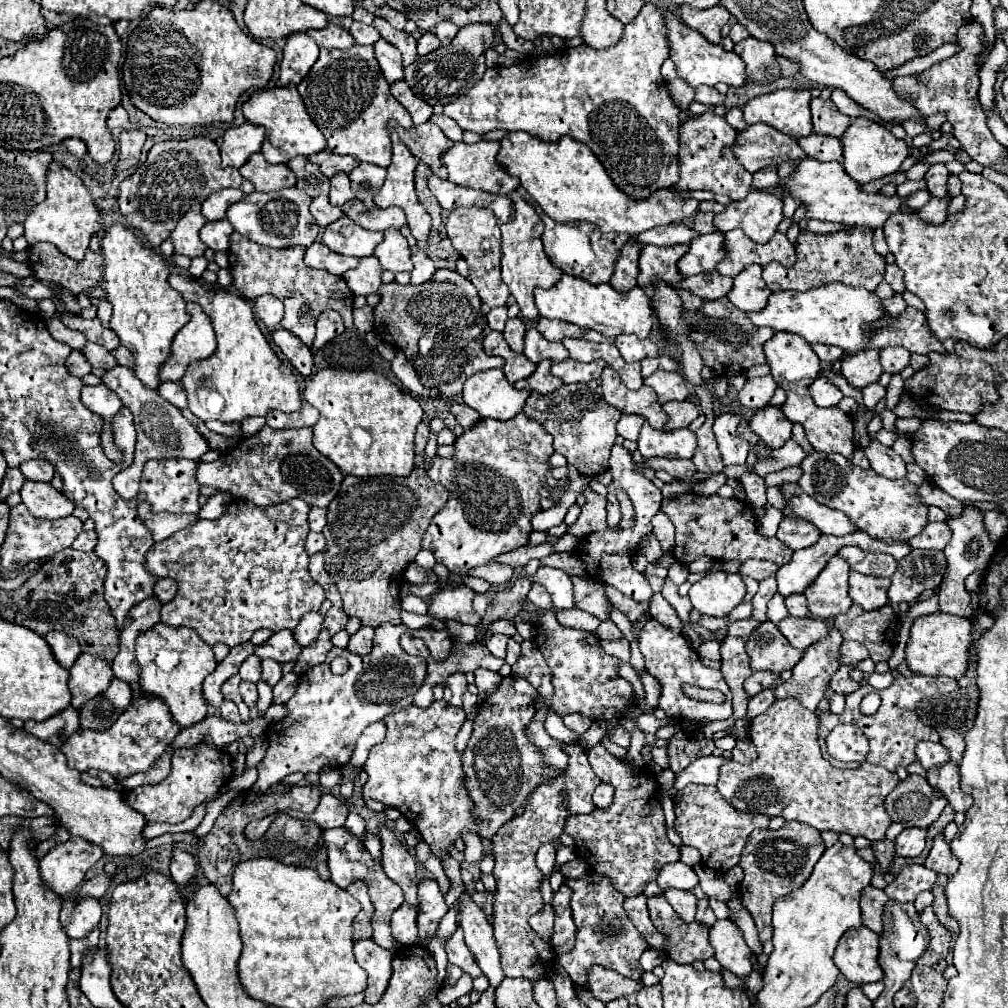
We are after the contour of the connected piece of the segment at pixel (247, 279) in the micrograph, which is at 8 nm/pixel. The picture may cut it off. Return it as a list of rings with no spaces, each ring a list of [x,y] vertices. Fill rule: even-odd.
[[[232,233],[230,249],[228,249],[228,261],[230,261],[228,269],[232,273],[232,285],[238,293],[242,293],[242,297],[254,301],[266,293],[276,295],[286,307],[286,313],[280,325],[292,331],[296,337],[300,337],[302,343],[312,345],[316,321],[320,313],[326,309],[340,311],[342,319],[346,321],[346,327],[352,327],[354,295],[342,277],[332,277],[332,273],[326,273],[324,269],[318,269],[318,271],[310,269],[304,265],[302,257],[304,257],[302,245],[296,245],[290,249],[270,249],[250,241],[248,237],[242,237],[240,233]]]

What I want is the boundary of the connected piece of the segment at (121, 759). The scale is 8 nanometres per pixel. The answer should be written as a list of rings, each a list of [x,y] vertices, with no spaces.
[[[140,689],[140,695],[138,695],[138,699],[132,703],[132,705],[128,705],[128,709],[118,717],[118,721],[110,727],[110,729],[106,729],[106,731],[92,731],[92,729],[78,729],[62,747],[60,747],[60,751],[66,755],[66,759],[68,759],[68,765],[70,765],[70,769],[78,769],[78,771],[90,771],[90,769],[98,769],[98,771],[108,771],[110,775],[114,775],[114,779],[116,781],[124,781],[124,779],[128,779],[130,775],[136,775],[136,773],[142,773],[142,771],[148,771],[148,769],[152,769],[154,765],[156,765],[156,761],[166,753],[166,749],[170,749],[170,745],[172,745],[172,741],[176,739],[176,735],[182,731],[182,727],[178,725],[178,723],[174,723],[174,719],[170,719],[170,709],[166,709],[166,703],[164,701],[158,701],[158,697],[146,697],[146,693],[142,693],[142,689]]]

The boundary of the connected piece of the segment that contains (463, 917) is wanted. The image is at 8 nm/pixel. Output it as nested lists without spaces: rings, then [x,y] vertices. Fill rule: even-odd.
[[[466,889],[458,897],[458,923],[464,929],[466,945],[474,953],[478,967],[486,973],[490,985],[496,987],[504,979],[504,973],[500,967],[500,953],[492,937],[492,925],[486,921],[482,907],[474,903],[472,893]]]

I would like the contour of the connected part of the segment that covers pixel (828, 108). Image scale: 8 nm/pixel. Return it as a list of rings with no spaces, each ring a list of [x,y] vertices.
[[[812,97],[810,107],[812,107],[814,133],[818,133],[818,135],[842,137],[842,133],[848,129],[848,125],[850,125],[850,117],[838,113],[836,105],[834,105],[830,99]]]

